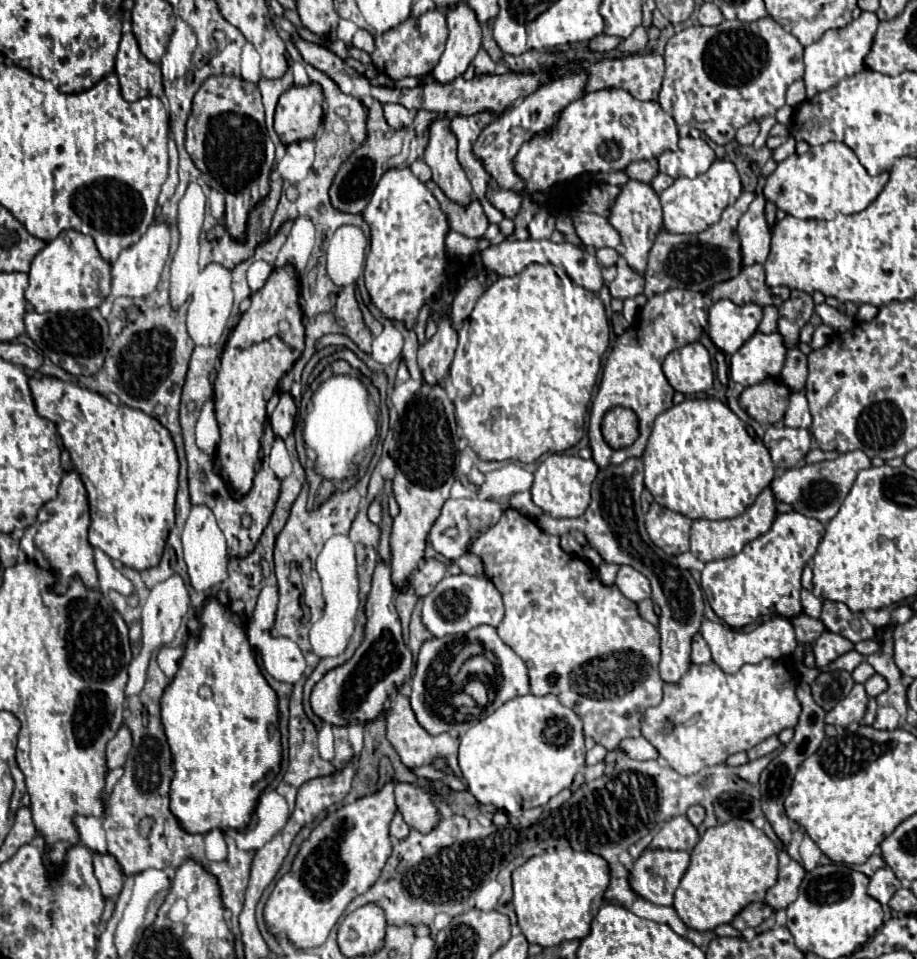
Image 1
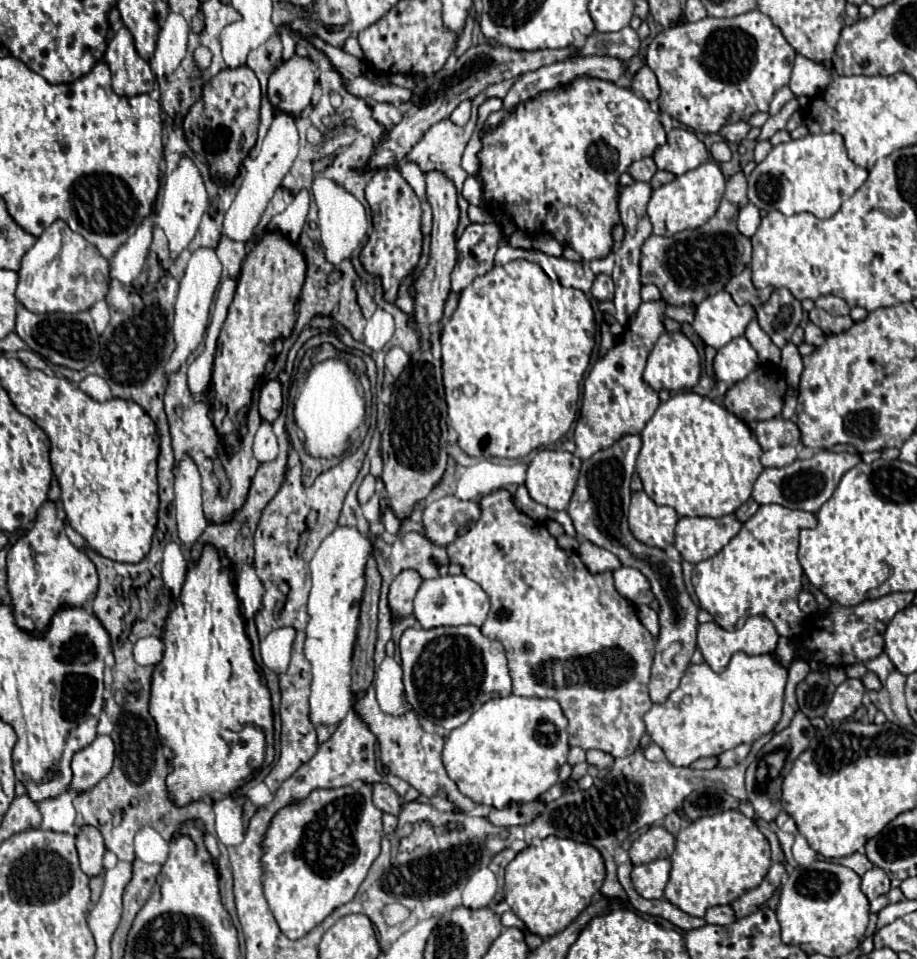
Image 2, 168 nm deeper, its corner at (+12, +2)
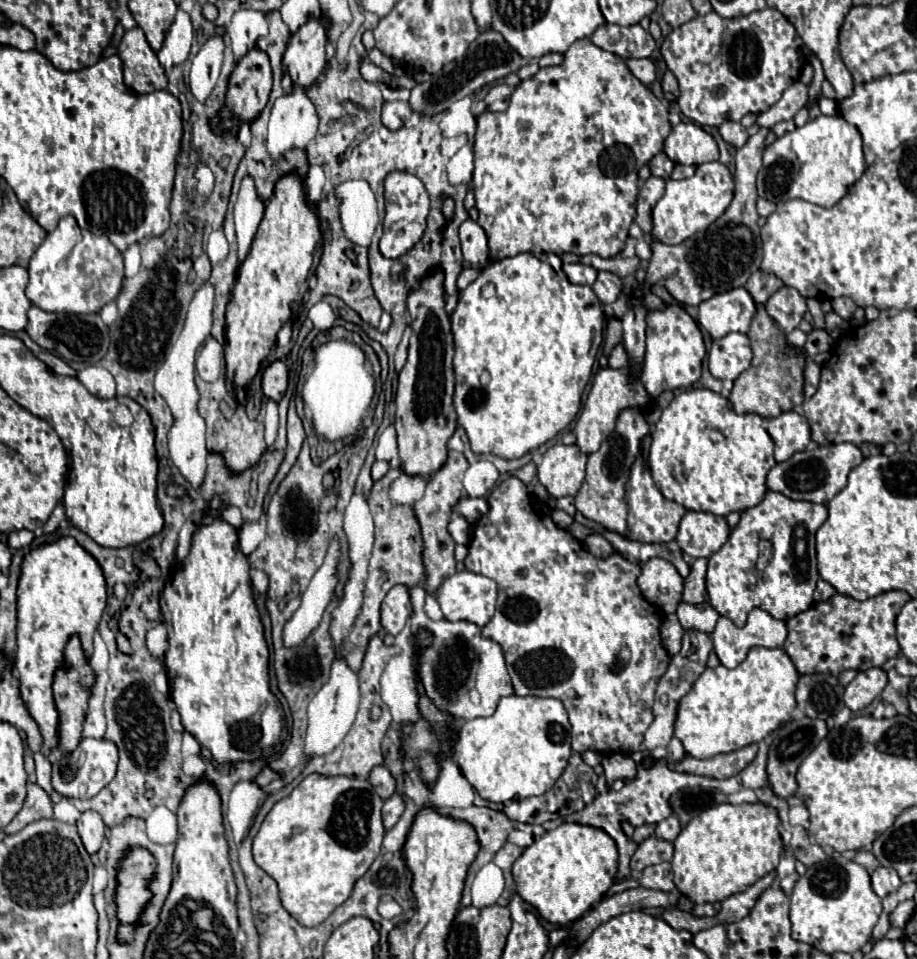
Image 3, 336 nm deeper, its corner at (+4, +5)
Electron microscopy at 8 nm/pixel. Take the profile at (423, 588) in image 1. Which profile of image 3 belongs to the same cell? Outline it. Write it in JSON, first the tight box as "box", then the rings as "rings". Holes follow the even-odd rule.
{"box":[382,585,412,635],"rings":[[[396,585],[384,599],[382,605],[382,627],[390,635],[398,635],[406,621],[412,617],[412,603],[410,603],[410,589],[408,585]]]}

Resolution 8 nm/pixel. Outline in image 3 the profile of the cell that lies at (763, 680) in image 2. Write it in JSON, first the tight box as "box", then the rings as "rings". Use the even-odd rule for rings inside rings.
{"box":[674,647,798,759],"rings":[[[752,647],[746,659],[734,669],[726,669],[724,665],[706,667],[678,703],[674,737],[678,737],[686,753],[696,759],[708,759],[758,743],[790,721],[796,709],[796,683],[798,671],[784,649]]]}

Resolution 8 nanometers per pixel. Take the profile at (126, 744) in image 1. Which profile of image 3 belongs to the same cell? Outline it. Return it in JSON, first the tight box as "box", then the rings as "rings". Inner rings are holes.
{"box":[52,739,118,799],"rings":[[[82,739],[82,743],[68,757],[52,759],[52,785],[64,797],[90,799],[102,787],[106,787],[114,775],[118,765],[118,749],[114,741],[108,739]]]}

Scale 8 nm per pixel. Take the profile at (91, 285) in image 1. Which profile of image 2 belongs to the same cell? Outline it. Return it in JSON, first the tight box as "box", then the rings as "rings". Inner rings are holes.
{"box":[16,220,110,314],"rings":[[[56,220],[24,254],[18,276],[20,280],[16,288],[16,298],[30,312],[76,314],[82,310],[90,310],[96,300],[102,300],[106,296],[110,282],[110,266],[96,246],[88,244],[80,234],[74,234],[66,222]]]}

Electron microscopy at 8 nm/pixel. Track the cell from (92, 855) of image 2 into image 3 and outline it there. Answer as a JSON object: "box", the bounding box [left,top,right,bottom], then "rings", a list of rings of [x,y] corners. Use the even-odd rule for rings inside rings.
{"box":[78,811,106,855],"rings":[[[84,811],[82,817],[78,819],[78,833],[80,833],[80,837],[84,841],[84,847],[90,855],[100,851],[102,841],[106,837],[104,831],[106,831],[106,825],[96,811]]]}

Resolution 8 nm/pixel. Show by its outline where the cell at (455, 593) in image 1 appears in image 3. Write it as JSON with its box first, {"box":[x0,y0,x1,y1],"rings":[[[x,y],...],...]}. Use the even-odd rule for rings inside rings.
{"box":[434,571,496,627],"rings":[[[470,571],[454,573],[434,591],[434,599],[448,621],[464,619],[484,627],[494,615],[496,583]]]}

